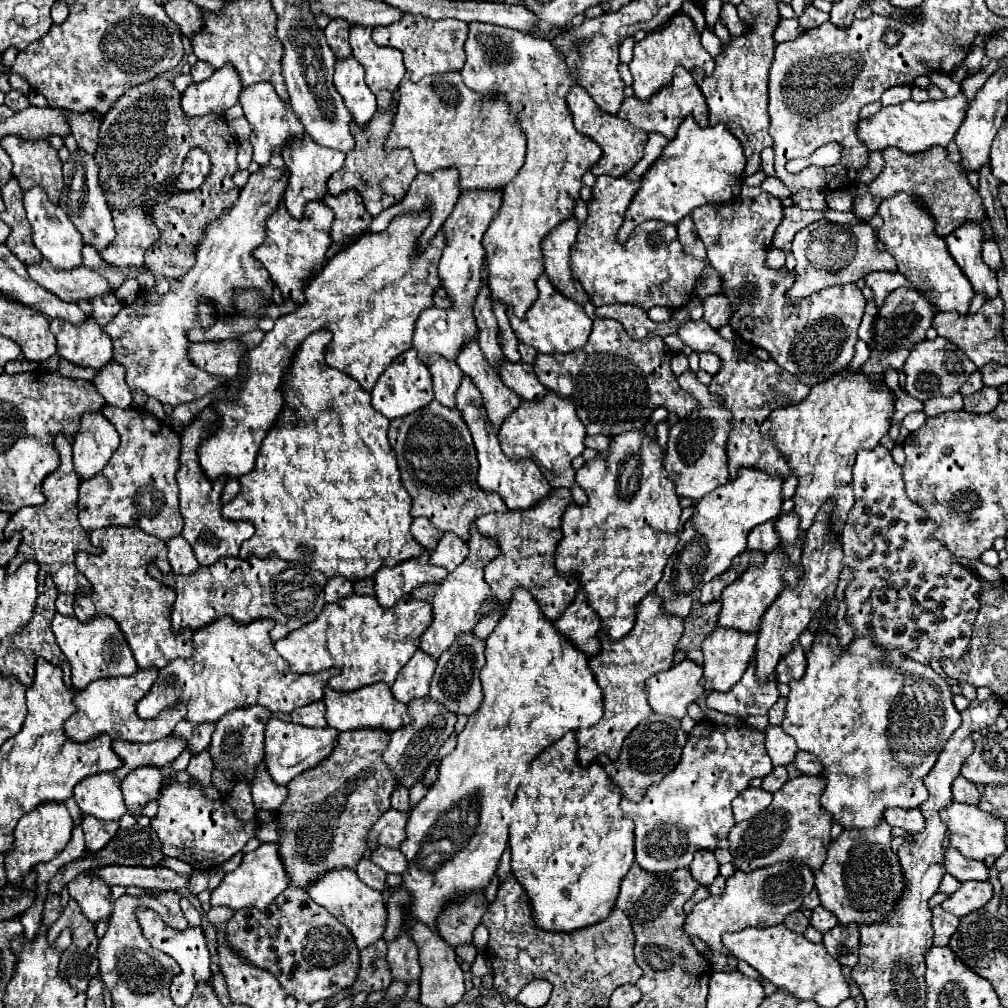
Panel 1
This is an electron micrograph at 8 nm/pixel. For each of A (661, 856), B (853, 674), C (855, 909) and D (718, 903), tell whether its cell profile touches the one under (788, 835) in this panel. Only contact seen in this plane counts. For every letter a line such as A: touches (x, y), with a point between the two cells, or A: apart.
A: touches (730, 829)
B: touches (819, 799)
C: touches (825, 858)
D: touches (777, 863)

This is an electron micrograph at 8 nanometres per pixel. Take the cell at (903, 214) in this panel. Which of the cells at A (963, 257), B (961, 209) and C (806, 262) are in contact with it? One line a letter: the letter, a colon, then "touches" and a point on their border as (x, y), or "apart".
A: touches (959, 266)
B: touches (920, 206)
C: touches (893, 257)

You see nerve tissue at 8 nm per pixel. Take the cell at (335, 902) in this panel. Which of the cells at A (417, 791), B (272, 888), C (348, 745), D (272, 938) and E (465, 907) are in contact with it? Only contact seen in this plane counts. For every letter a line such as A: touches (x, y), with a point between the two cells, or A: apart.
A: apart
B: apart
C: touches (330, 871)
D: touches (334, 917)
E: apart

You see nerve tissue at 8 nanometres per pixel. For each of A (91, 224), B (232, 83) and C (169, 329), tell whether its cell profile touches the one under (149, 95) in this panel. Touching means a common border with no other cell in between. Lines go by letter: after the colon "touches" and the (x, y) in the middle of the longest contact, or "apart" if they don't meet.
A: touches (100, 183)
B: touches (196, 115)
C: touches (201, 241)

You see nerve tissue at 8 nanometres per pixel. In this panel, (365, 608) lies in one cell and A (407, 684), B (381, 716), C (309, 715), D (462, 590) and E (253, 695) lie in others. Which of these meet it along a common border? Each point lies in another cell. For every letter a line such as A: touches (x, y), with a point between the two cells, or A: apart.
A: touches (404, 665)
B: touches (363, 686)
C: apart
D: touches (430, 614)
E: touches (294, 671)

